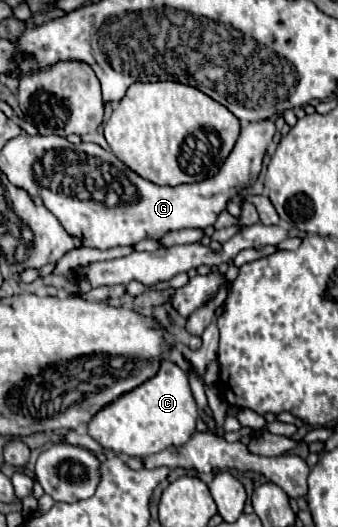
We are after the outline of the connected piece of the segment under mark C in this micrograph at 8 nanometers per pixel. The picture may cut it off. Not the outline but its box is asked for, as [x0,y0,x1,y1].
[89,361,199,457]

